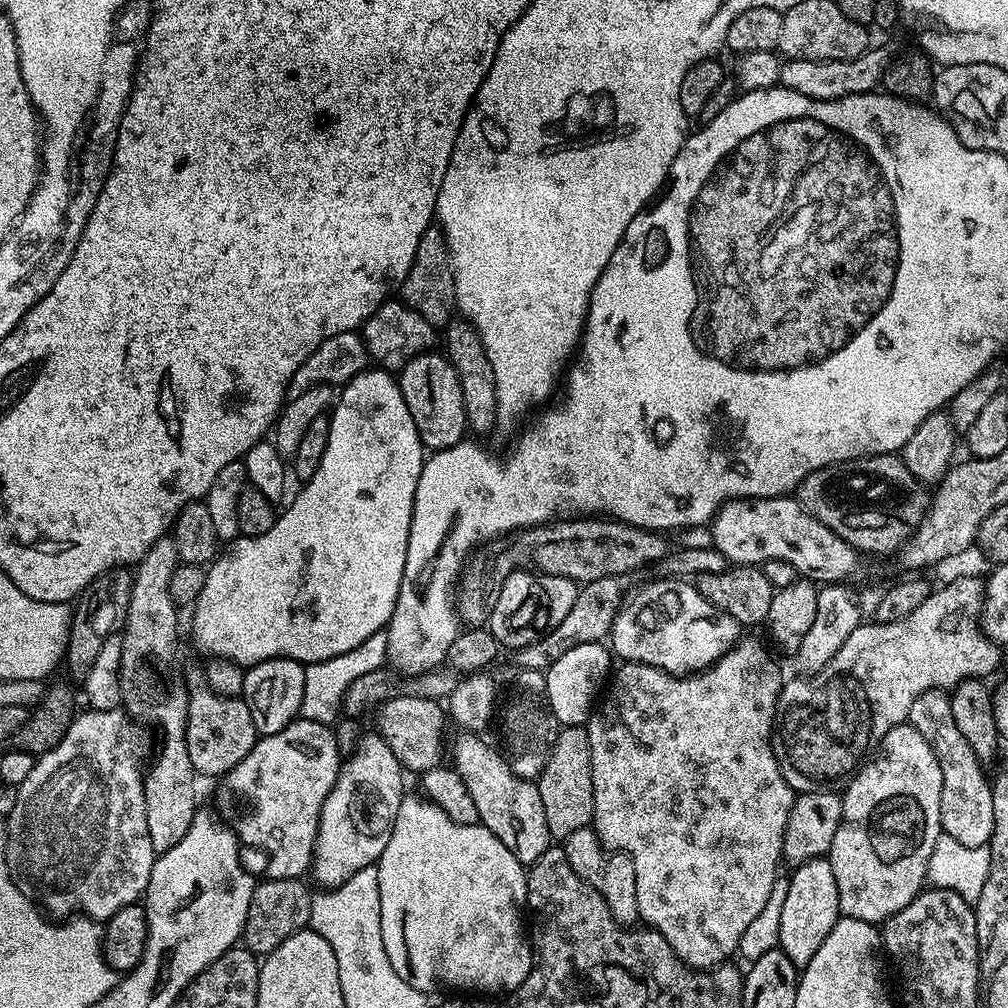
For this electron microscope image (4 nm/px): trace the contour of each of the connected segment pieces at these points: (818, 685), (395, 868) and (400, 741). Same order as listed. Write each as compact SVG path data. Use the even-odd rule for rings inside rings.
M960 576L957 580L950 581L945 588L937 587L926 598L926 602L922 602L922 606L918 606L918 610L914 610L914 614L909 614L907 618L902 618L898 622L886 622L885 624L861 622L854 630L854 634L850 634L850 638L846 638L842 650L838 650L838 654L834 654L834 658L830 658L830 662L826 662L826 666L822 666L819 672L800 674L797 680L792 680L789 684L787 681L781 687L780 697L776 703L776 722L772 746L776 749L776 760L780 763L780 769L783 770L784 776L788 779L789 784L794 786L797 793L809 791L813 787L812 780L842 779L841 781L843 781L845 778L851 777L869 759L870 753L879 745L882 737L894 726L907 721L910 706L914 706L914 698L918 698L918 694L928 692L932 688L951 690L957 684L961 684L963 680L988 678L988 675L999 666L1001 649L980 631L978 623L980 608L984 604L984 586L985 581L983 579L979 580L976 576Z
M405 795L398 806L398 814L394 818L394 830L390 834L390 842L386 842L386 850L382 850L380 859L376 861L374 867L377 870L378 876L378 891L381 895L381 930L382 943L386 948L386 955L390 960L390 965L397 971L398 977L402 978L404 982L408 982L414 990L418 990L423 994L431 994L435 988L461 988L461 993L464 994L511 994L517 988L522 986L522 982L526 982L526 978L530 974L532 965L534 963L534 949L530 943L529 937L526 935L526 924L524 928L524 916L526 920L526 905L528 903L528 873L525 865L518 862L518 858L514 858L514 854L510 854L510 850L506 850L506 846L502 846L502 842L490 830L486 830L483 824L459 824L451 820L438 805L432 803L431 800L420 796Z
M395 696L389 700L385 700L383 704L375 709L376 716L375 731L386 742L390 756L397 760L395 763L401 769L409 768L412 772L423 774L429 772L432 768L441 767L443 758L446 756L446 740L444 744L444 716L446 720L446 712L442 707L441 701L431 700L430 698L418 698L417 696Z

